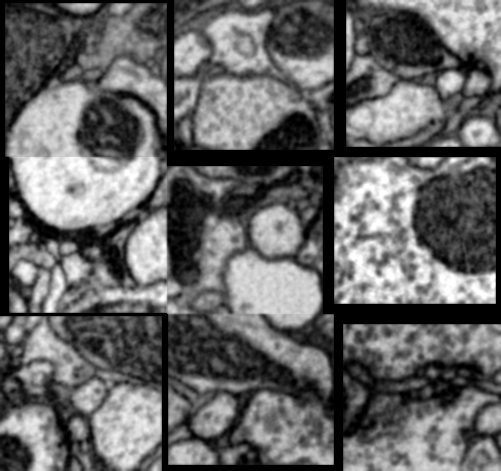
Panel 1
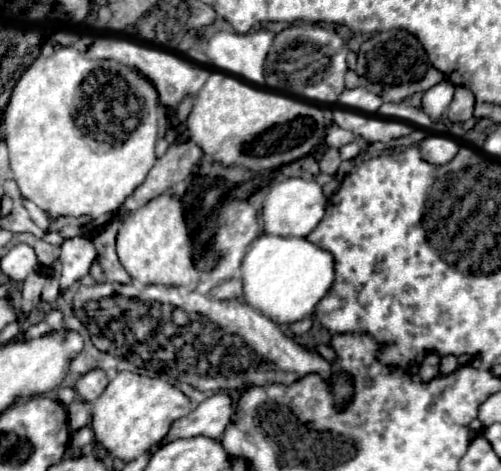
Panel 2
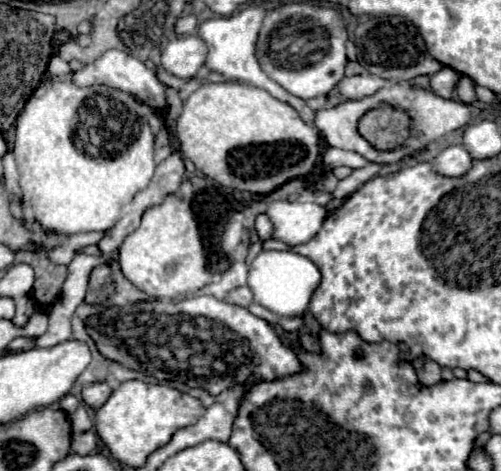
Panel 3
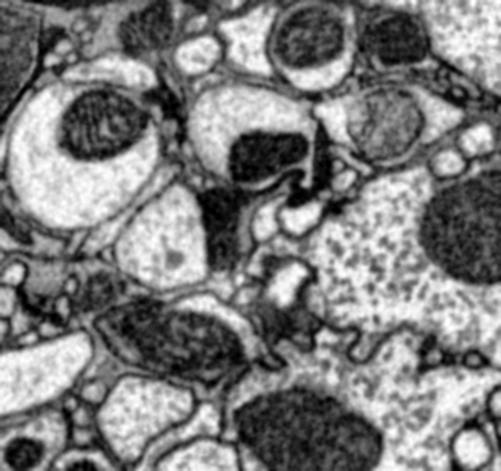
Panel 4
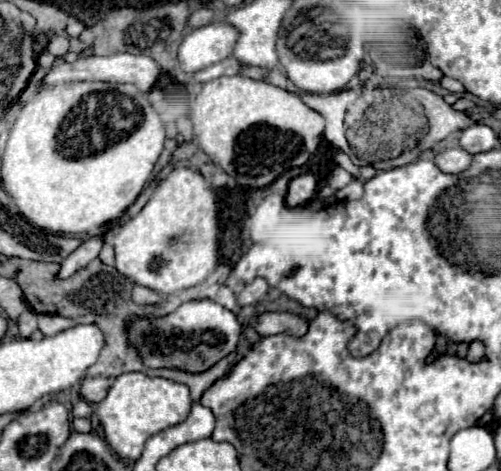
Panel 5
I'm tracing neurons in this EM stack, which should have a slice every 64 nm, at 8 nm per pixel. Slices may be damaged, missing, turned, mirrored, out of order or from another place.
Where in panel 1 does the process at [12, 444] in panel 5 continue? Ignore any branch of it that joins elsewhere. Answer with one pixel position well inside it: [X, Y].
[25, 451]

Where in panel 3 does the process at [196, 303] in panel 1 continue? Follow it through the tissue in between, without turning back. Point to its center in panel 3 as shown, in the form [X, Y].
[243, 297]

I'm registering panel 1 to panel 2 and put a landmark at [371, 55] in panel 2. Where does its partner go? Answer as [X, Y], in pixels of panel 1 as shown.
[383, 28]

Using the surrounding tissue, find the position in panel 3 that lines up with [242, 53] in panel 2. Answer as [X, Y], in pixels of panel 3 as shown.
[229, 36]

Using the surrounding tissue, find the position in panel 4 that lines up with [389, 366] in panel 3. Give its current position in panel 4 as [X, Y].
[388, 360]

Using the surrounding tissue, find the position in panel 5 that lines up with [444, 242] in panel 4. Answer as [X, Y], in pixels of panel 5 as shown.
[445, 236]

